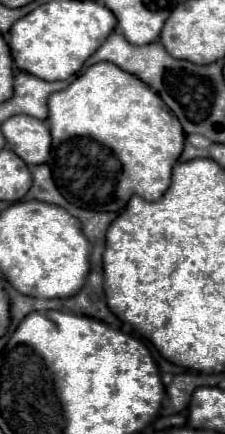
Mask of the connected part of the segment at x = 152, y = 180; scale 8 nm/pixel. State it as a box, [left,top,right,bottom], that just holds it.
[47,61,185,213]

